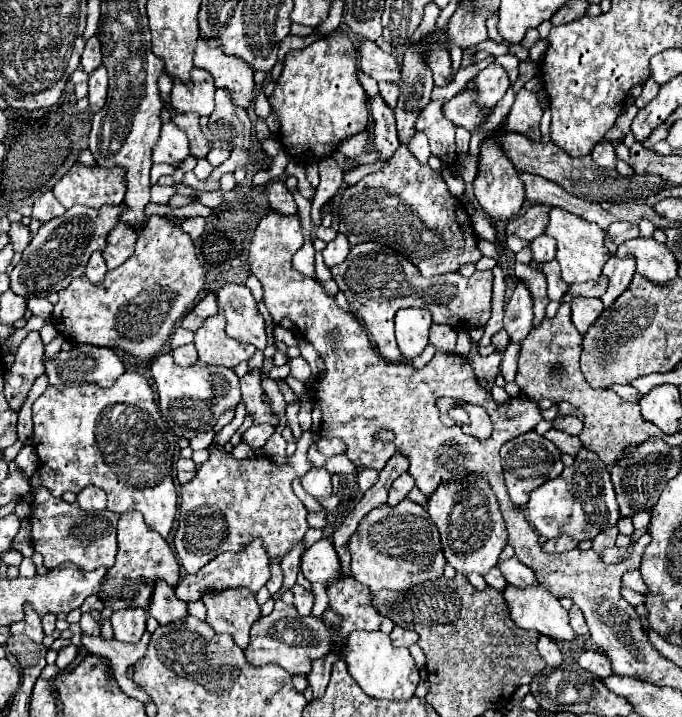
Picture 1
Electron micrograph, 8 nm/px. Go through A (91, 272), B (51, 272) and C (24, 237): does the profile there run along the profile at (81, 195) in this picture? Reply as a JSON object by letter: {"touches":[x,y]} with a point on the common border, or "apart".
{"A":"apart","B":{"touches":[94,207]},"C":"apart"}

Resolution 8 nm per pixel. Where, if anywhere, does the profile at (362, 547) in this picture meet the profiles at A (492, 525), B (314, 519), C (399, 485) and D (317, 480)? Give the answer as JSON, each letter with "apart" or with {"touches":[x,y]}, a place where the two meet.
{"A":{"touches":[438,533]},"B":"apart","C":{"touches":[396,504]},"D":"apart"}

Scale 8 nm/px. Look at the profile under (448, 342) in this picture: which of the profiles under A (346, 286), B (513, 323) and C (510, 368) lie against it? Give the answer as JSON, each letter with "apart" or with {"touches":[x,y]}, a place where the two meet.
{"A":{"touches":[446,324]},"B":"apart","C":"apart"}

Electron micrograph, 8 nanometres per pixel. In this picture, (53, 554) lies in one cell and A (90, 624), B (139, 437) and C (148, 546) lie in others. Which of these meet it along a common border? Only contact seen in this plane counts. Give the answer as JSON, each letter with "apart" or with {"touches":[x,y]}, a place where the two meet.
{"A":"apart","B":{"touches":[47,490]},"C":{"touches":[117,543]}}

